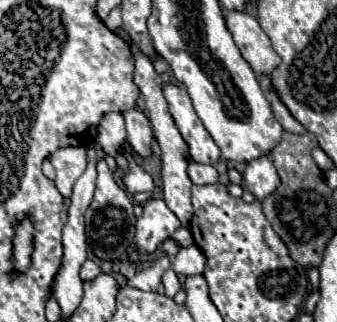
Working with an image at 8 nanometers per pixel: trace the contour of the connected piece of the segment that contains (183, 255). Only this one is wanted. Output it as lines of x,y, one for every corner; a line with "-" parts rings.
190,246
190,248
182,248
174,262
172,262
172,270
178,276
194,276
194,274
202,274
206,268
206,256
202,254
202,250
198,246

